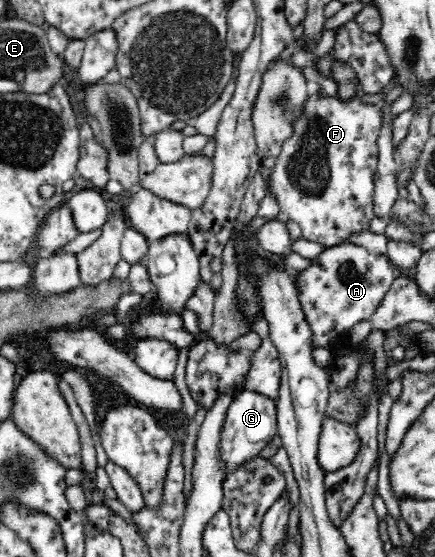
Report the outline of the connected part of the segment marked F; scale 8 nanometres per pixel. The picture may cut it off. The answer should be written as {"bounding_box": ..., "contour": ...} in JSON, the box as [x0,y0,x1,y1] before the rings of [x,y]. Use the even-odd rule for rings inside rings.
{"bounding_box":[268,87,383,247],"contour":[[[319,87],[302,102],[300,113],[292,120],[292,133],[281,145],[275,168],[268,170],[268,190],[278,204],[278,210],[288,220],[297,222],[303,238],[332,247],[347,242],[351,233],[369,230],[374,218],[374,186],[377,174],[379,134],[383,128],[383,106],[365,104],[359,93],[350,97],[329,96]]]}

